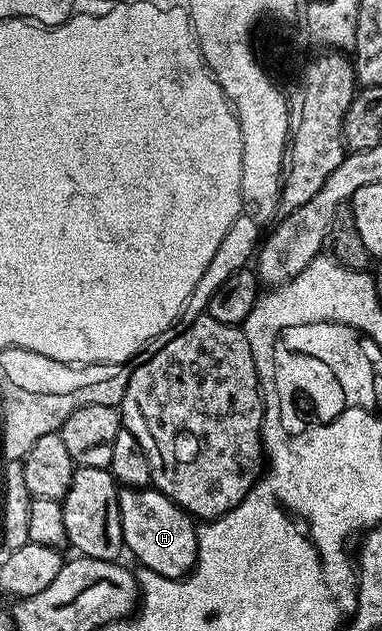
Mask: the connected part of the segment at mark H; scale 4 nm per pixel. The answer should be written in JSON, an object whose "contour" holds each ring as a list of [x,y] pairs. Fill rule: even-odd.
{"contour":[[[154,487],[120,488],[119,510],[126,552],[131,552],[142,568],[157,571],[162,577],[186,577],[194,570],[199,535],[191,514]]]}

